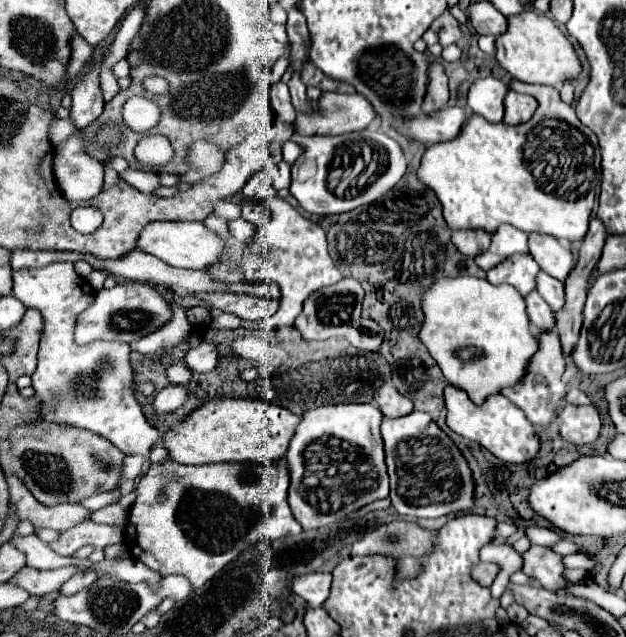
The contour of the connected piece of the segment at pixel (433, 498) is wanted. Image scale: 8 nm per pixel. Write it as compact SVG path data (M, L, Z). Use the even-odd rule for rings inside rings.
M413 411L397 419L383 419L381 437L383 437L387 473L393 483L393 507L399 515L433 519L433 517L443 517L473 507L473 481L471 481L471 471L467 467L467 461L453 445L453 441L435 425L435 421L431 421L427 413Z

